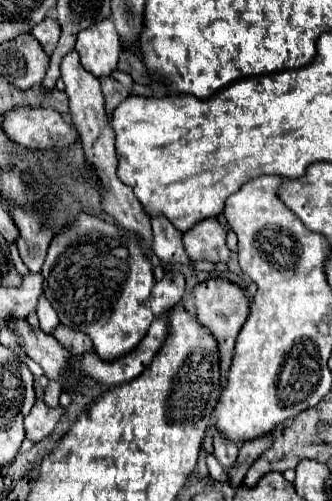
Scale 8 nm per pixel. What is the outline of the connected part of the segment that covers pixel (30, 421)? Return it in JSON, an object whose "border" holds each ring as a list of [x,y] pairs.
{"border":[[[36,401],[30,415],[26,415],[26,419],[24,419],[26,439],[38,443],[44,437],[48,437],[52,433],[52,429],[56,427],[62,413],[64,413],[64,409],[50,409],[44,401]]]}

